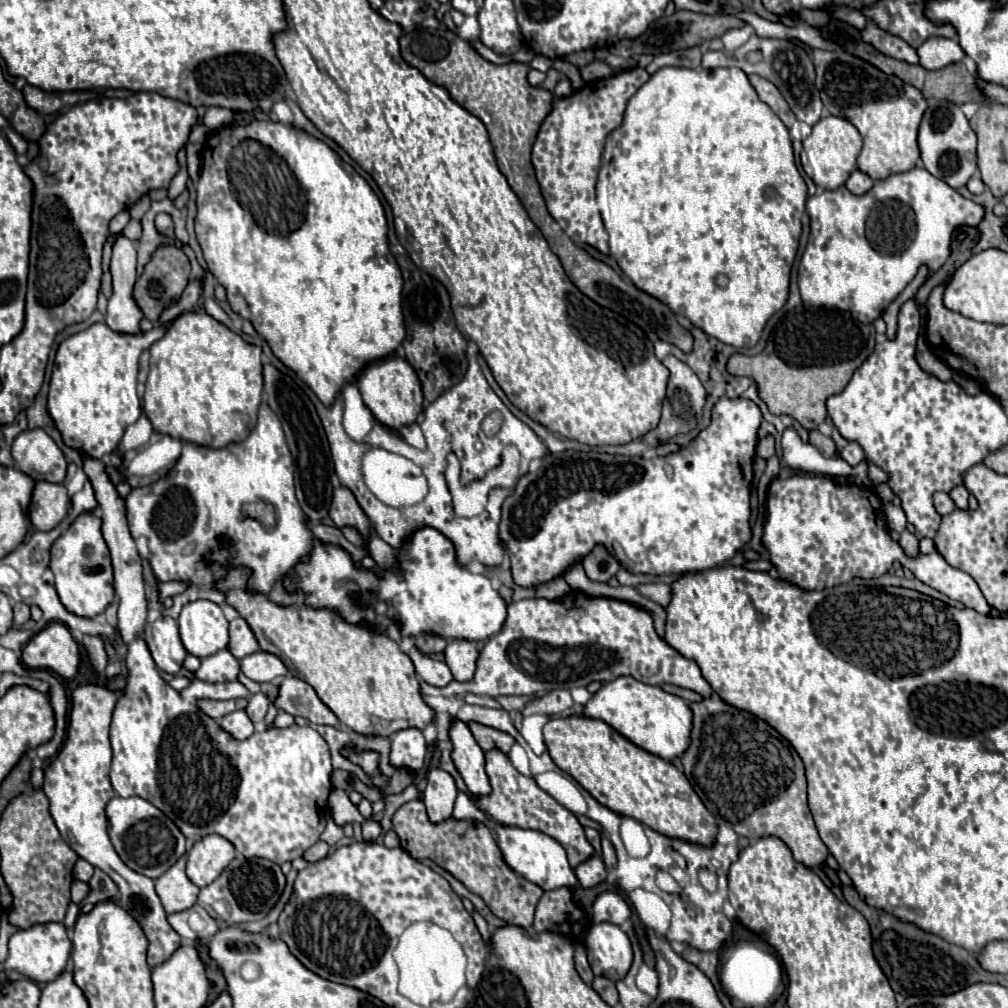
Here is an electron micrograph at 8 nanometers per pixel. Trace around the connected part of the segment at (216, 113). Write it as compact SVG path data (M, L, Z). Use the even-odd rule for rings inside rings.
M208 107L202 121L208 129L220 129L222 125L228 125L234 121L234 113L224 107Z

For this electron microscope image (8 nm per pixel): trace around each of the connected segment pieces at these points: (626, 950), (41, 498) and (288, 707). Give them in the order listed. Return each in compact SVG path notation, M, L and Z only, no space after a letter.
M614 923L592 925L586 935L586 953L594 975L618 981L626 977L634 951L628 935Z
M38 481L30 503L30 521L38 531L54 529L70 509L70 497L64 485Z
M286 677L286 681L280 685L276 707L290 715L306 717L312 723L322 723L332 727L340 725L338 717L322 703L316 691L298 677Z

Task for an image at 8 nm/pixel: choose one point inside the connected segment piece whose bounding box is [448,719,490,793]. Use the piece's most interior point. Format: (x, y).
(468, 758)

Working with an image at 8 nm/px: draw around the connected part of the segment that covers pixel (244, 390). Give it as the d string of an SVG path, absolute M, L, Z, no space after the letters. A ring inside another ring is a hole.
M186 311L168 325L164 337L148 351L150 373L144 391L144 413L152 421L154 431L220 449L226 441L242 441L242 437L254 429L262 395L262 349L258 345L246 343L238 333L230 331L204 311Z

